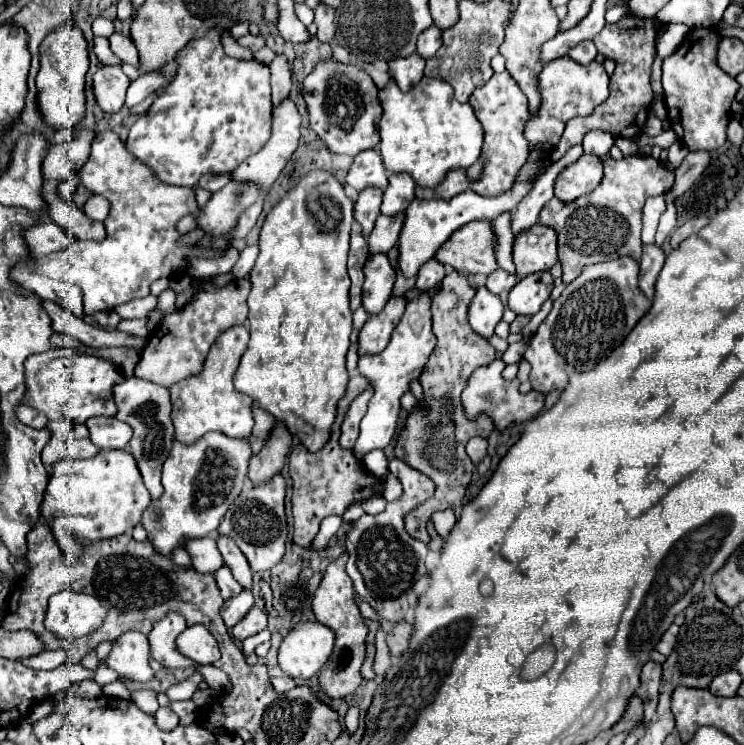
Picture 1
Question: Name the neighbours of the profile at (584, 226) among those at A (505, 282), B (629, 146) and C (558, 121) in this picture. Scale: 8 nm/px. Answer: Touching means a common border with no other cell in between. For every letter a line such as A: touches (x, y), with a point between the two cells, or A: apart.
A: apart
B: touches (630, 155)
C: apart

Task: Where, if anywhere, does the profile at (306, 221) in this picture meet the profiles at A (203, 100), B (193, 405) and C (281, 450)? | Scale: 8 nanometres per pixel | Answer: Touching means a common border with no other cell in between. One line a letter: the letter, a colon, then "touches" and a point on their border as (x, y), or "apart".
A: apart
B: touches (238, 365)
C: touches (286, 426)

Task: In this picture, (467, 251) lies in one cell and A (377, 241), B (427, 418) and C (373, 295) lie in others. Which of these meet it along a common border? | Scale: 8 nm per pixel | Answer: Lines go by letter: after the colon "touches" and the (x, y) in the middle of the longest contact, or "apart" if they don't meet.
A: apart
B: touches (459, 272)
C: apart

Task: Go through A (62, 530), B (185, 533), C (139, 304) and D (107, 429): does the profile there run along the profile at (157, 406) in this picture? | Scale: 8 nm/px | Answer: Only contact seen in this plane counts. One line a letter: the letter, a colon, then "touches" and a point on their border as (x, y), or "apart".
A: touches (140, 472)
B: touches (162, 473)
C: apart
D: touches (130, 426)

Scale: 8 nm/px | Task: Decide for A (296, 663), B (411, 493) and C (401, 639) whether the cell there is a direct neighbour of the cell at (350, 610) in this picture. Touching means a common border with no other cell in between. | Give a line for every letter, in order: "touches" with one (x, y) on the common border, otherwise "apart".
A: touches (333, 642)
B: touches (346, 570)
C: apart

